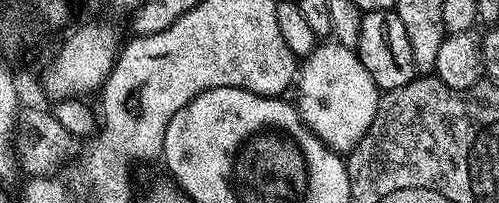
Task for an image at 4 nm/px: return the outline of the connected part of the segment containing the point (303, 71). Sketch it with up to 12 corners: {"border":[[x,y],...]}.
{"border":[[317,43],[295,107],[337,154],[370,130],[382,92],[353,49]]}

